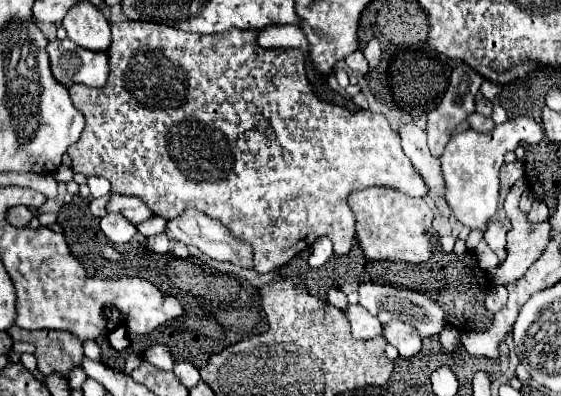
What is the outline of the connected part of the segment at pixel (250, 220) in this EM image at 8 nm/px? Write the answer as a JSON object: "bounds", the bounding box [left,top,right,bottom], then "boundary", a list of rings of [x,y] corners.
{"bounds":[67,21,451,273],"boundary":[[[123,21],[123,23],[111,23],[111,33],[113,33],[113,41],[109,47],[111,73],[109,73],[105,87],[95,89],[95,87],[87,87],[81,83],[69,87],[71,101],[75,103],[77,109],[81,109],[81,113],[85,115],[85,121],[87,121],[85,129],[81,133],[81,139],[77,143],[73,143],[67,151],[73,161],[73,171],[83,173],[85,177],[91,177],[91,175],[107,177],[111,181],[113,193],[135,195],[135,197],[143,199],[153,215],[165,217],[167,221],[181,215],[185,209],[193,209],[193,207],[207,213],[209,217],[219,219],[225,227],[231,229],[231,233],[237,239],[243,239],[253,245],[257,273],[269,273],[275,267],[281,267],[283,263],[291,261],[299,251],[307,249],[307,245],[313,245],[313,241],[317,237],[323,237],[323,235],[327,235],[331,239],[335,254],[346,255],[350,251],[353,238],[356,235],[355,215],[351,215],[347,211],[343,213],[341,207],[347,207],[347,195],[353,189],[363,189],[369,185],[389,185],[389,187],[395,187],[395,189],[407,193],[409,197],[423,199],[429,195],[429,187],[431,187],[431,191],[433,191],[431,199],[439,207],[441,215],[445,215],[445,217],[451,215],[451,209],[443,197],[445,187],[443,187],[439,159],[435,159],[429,153],[429,147],[425,141],[427,123],[425,115],[413,120],[405,109],[399,109],[395,106],[389,107],[389,105],[381,103],[380,100],[379,104],[375,104],[375,112],[357,111],[357,113],[351,113],[345,107],[317,99],[317,95],[311,91],[309,79],[305,75],[307,73],[305,71],[305,57],[303,57],[301,49],[263,49],[257,45],[257,31],[225,31],[225,33],[215,33],[215,35],[193,35],[193,33],[183,33],[175,27],[167,27],[167,25],[159,25],[159,23],[151,23],[151,21]]]}

